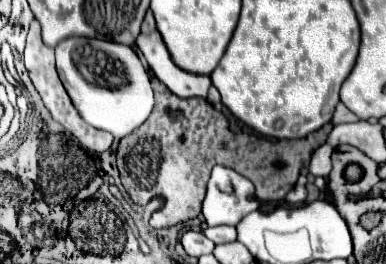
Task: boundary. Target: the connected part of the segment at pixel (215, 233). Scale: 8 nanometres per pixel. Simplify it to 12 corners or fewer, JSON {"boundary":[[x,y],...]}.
{"boundary":[[234,226],[206,228],[204,234],[214,244],[234,242]]}

